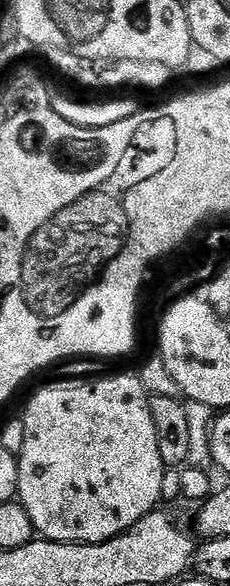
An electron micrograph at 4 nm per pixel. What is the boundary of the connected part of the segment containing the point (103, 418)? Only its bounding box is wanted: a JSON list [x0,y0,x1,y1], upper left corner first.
[18,376,167,545]

